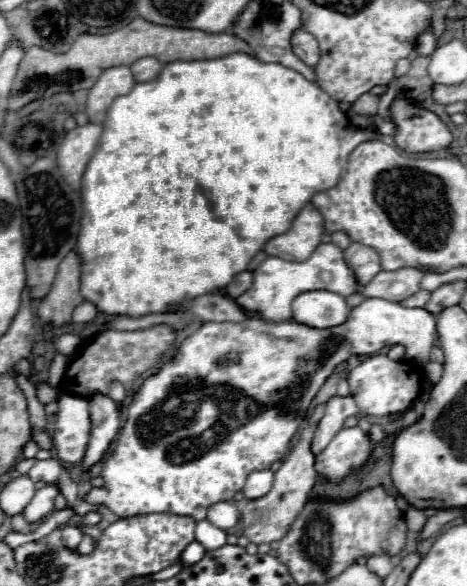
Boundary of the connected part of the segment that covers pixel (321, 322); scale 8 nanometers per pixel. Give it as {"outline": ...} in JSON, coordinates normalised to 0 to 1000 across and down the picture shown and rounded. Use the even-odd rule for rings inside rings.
{"outline":[[[655,497],[630,510],[625,531],[634,551],[672,561],[702,561],[732,555],[749,538],[741,510],[711,497]]]}

